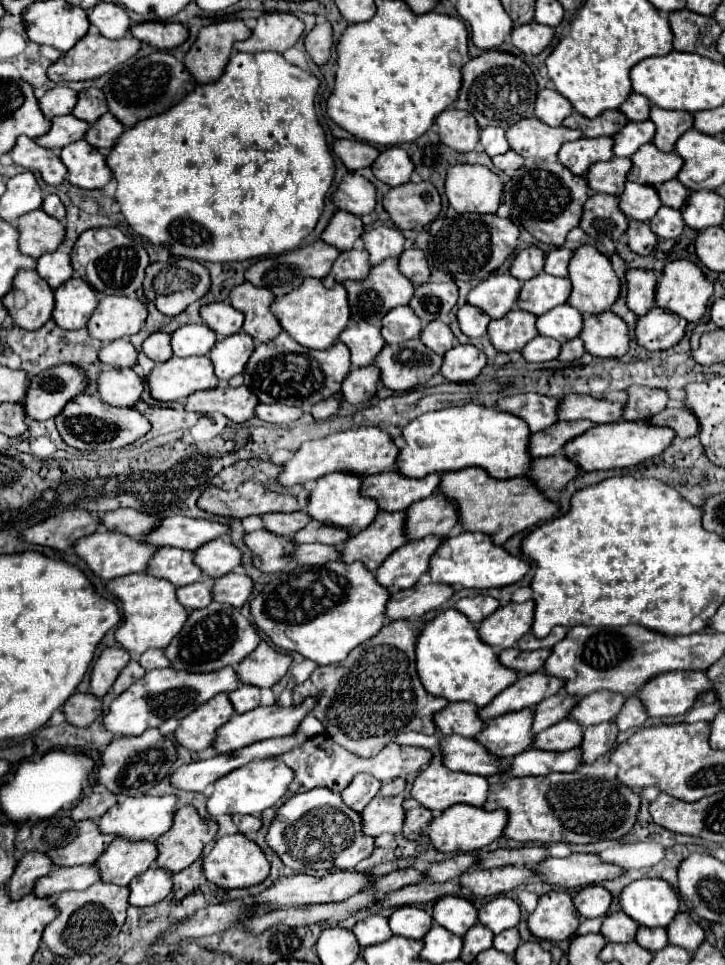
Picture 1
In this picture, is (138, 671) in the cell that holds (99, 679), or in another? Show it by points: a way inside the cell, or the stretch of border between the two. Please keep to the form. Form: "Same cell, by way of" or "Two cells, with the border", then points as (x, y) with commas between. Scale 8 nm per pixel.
Two cells, with the border (111, 692), (111, 687), (114, 685), (116, 678), (118, 678), (120, 672), (126, 667), (126, 664), (128, 664), (132, 656)

